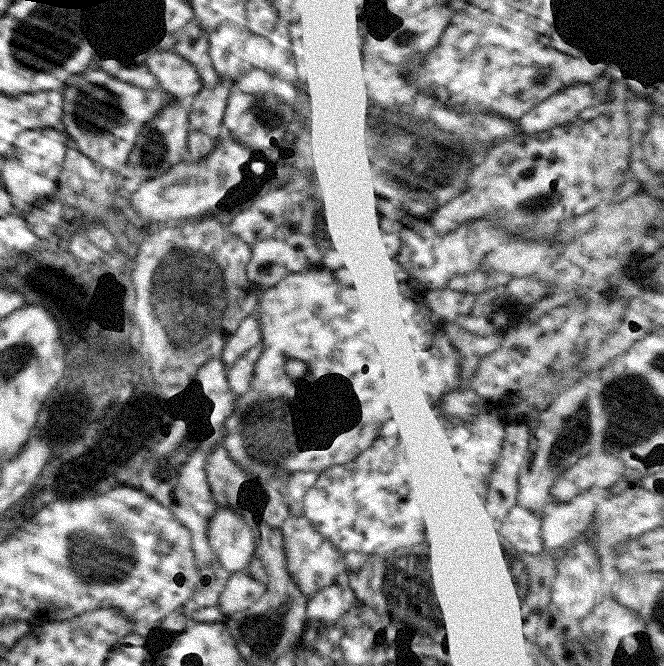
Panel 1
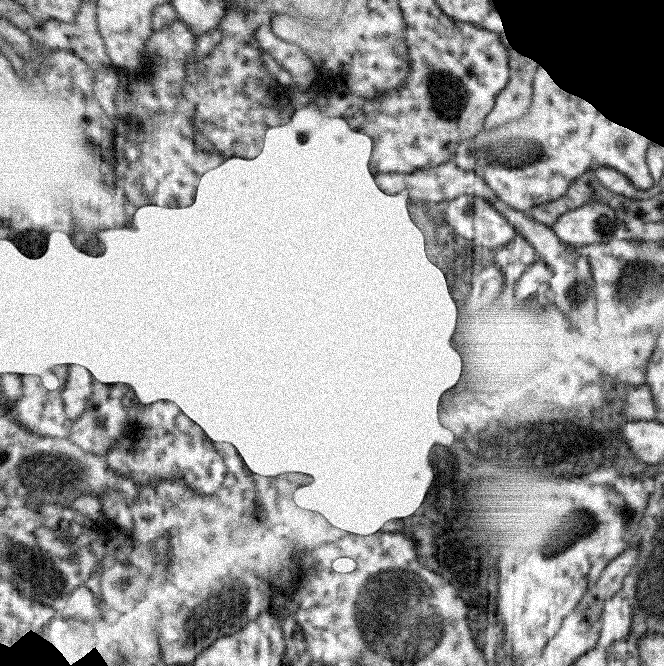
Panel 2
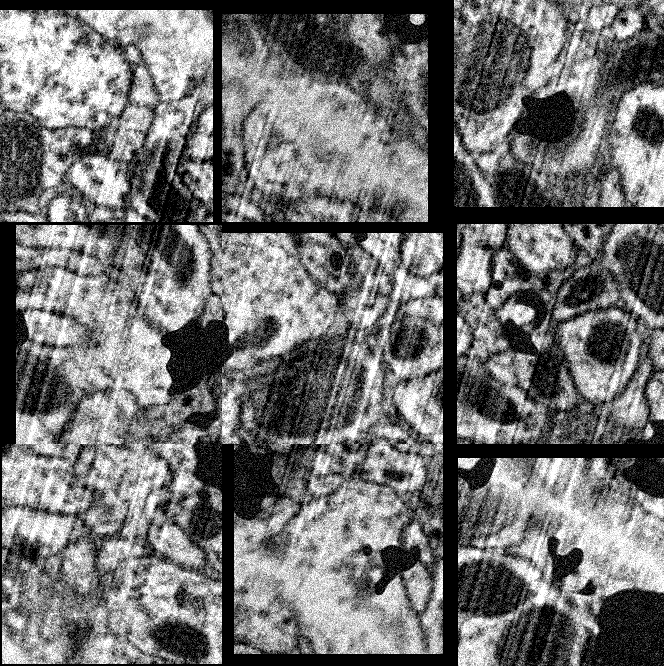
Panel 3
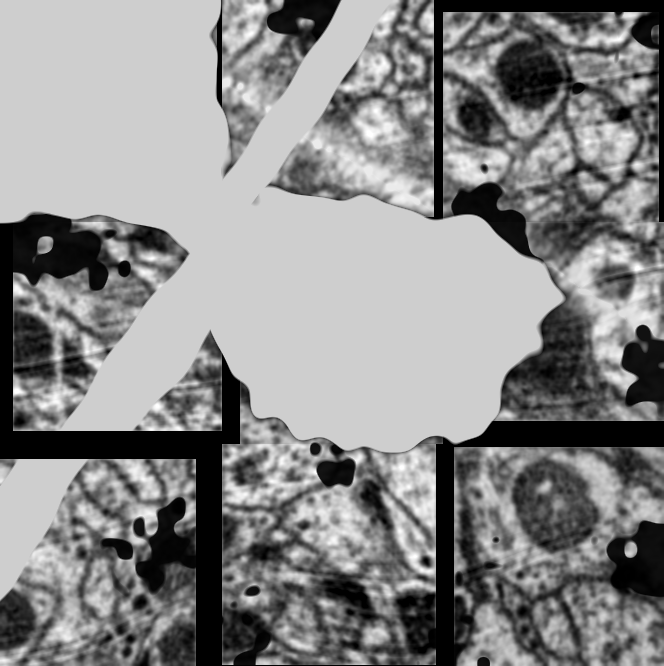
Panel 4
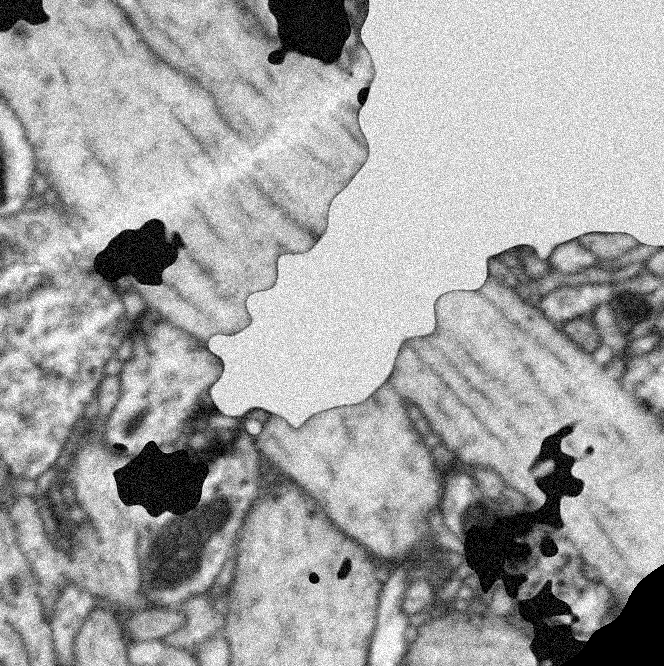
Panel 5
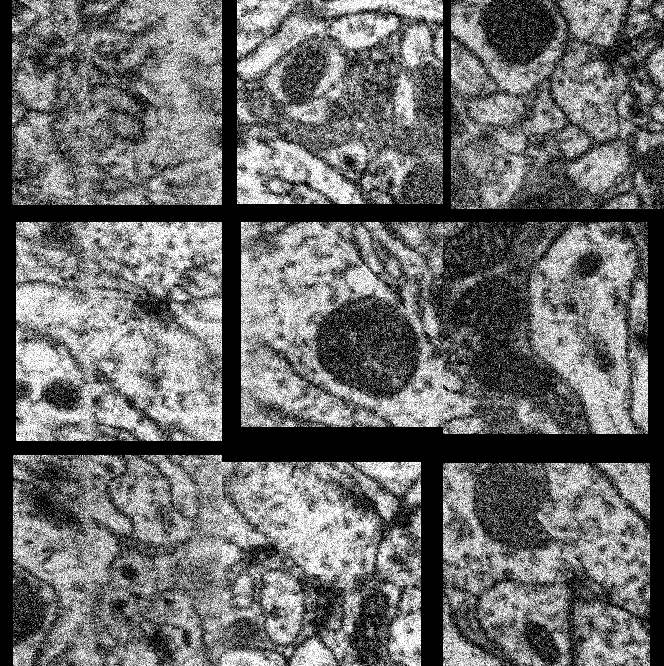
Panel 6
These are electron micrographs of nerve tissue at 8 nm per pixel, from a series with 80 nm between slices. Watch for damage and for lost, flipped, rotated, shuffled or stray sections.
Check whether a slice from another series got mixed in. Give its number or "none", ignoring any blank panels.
5

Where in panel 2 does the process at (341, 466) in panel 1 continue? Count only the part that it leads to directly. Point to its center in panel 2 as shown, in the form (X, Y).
(165, 438)

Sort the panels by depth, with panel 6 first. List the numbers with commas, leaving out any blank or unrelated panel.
6, 2, 4, 1, 3

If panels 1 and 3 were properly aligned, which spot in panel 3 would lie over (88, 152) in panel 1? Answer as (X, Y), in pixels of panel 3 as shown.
(618, 393)

